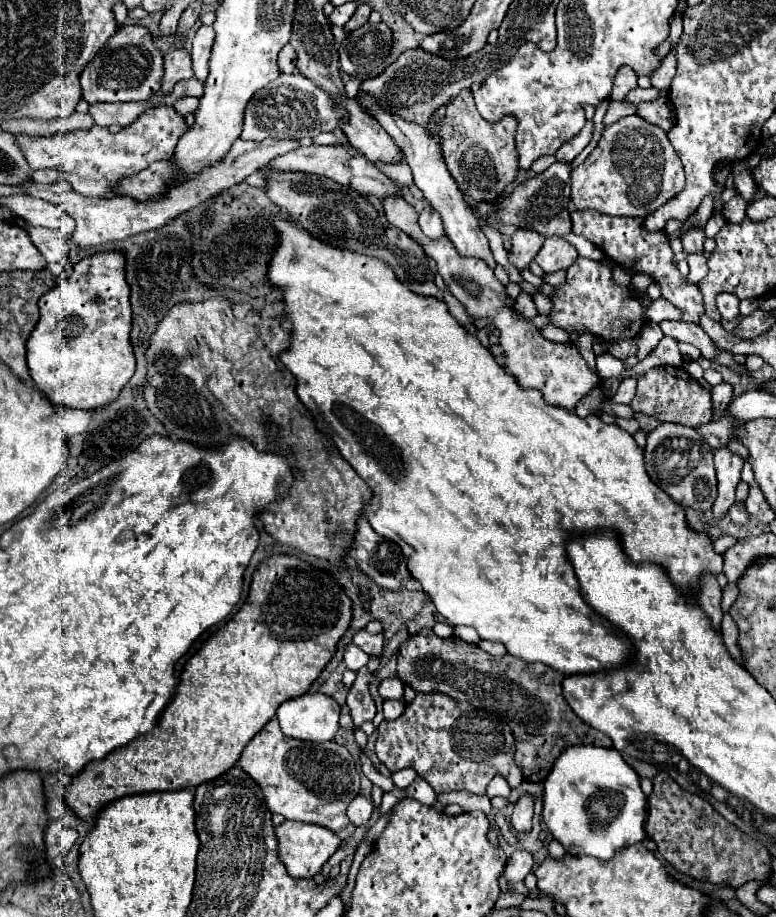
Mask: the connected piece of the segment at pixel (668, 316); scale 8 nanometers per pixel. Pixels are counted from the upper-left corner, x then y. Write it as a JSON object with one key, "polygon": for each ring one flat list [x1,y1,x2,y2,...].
{"polygon":[[664,298,652,300,646,308,646,320,654,322,654,324,660,324,662,320,680,320,680,316,682,314,678,314,678,308,672,306,670,302,666,302]]}

